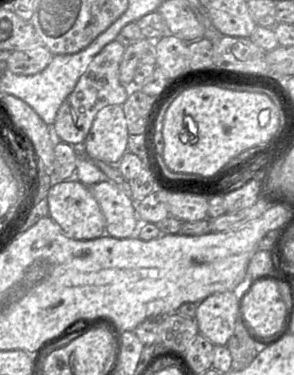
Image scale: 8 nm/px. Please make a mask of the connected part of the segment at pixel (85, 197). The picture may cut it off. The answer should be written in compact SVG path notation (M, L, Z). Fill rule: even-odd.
M76 178L65 181L55 181L51 186L47 202L49 206L49 217L70 238L76 240L91 240L103 236L105 230L105 218L90 188Z

